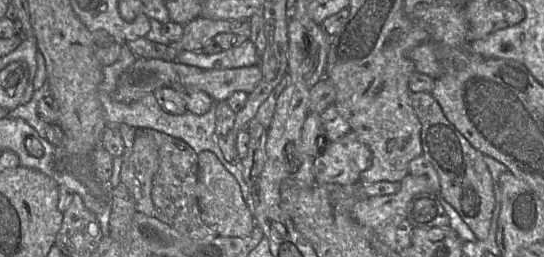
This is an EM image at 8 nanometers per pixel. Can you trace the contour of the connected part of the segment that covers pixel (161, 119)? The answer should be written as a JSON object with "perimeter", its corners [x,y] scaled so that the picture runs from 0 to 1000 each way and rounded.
{"perimeter":[[[224,163],[221,222],[202,257],[189,261],[189,311],[180,339],[180,385],[188,405],[191,459],[195,475],[202,486],[213,482],[232,482],[237,494],[250,502],[276,502],[285,506],[294,518],[301,518],[318,537],[329,541],[344,556],[362,599],[373,588],[392,591],[410,646],[432,689],[436,700],[449,782],[458,802],[461,825],[465,829],[463,774],[460,759],[458,720],[449,700],[443,650],[438,630],[419,630],[414,623],[410,595],[401,568],[395,545],[395,482],[397,482],[397,447],[395,447],[395,401],[390,416],[373,447],[360,447],[353,436],[342,432],[333,447],[318,447],[301,432],[296,412],[290,405],[285,374],[279,362],[274,362],[252,393],[246,393],[237,405],[219,401],[206,385],[206,362],[210,358],[217,307],[221,292],[232,276],[252,230],[248,214],[239,198],[232,163]]]}

